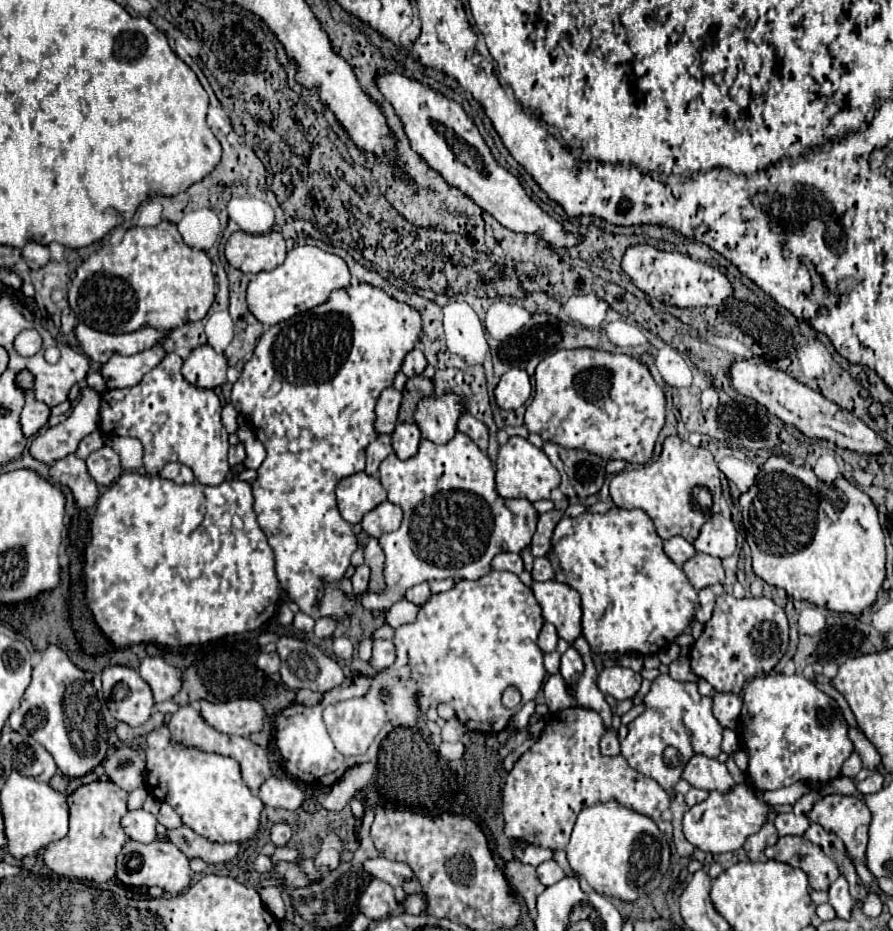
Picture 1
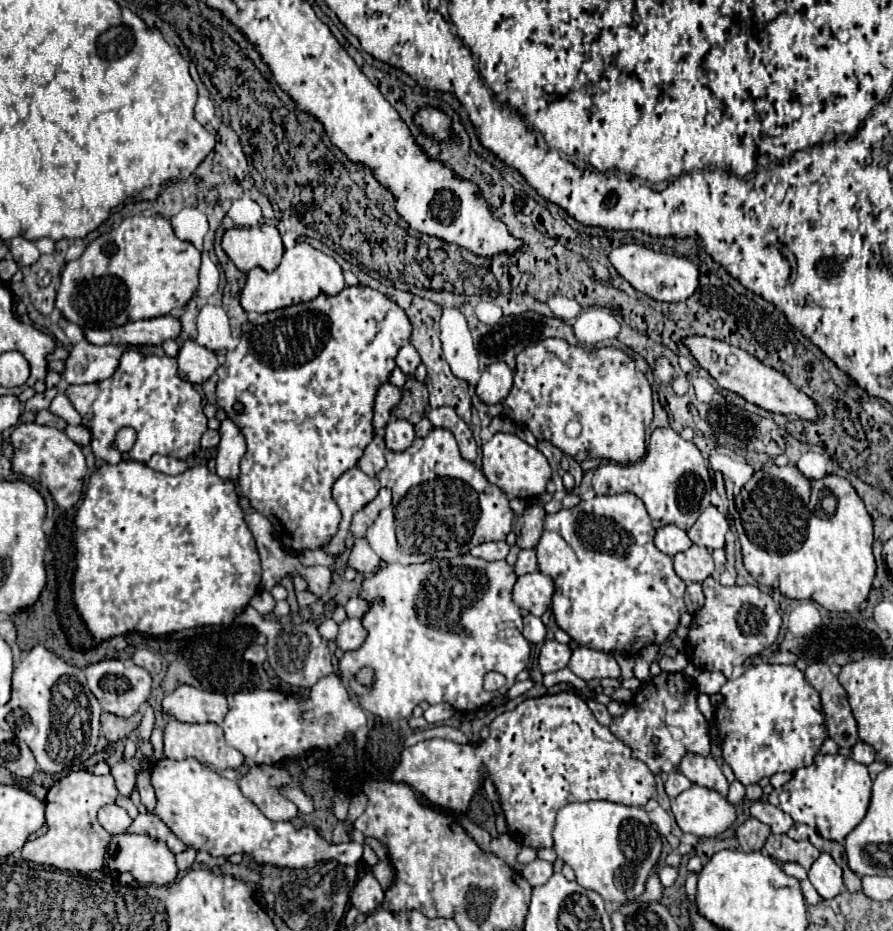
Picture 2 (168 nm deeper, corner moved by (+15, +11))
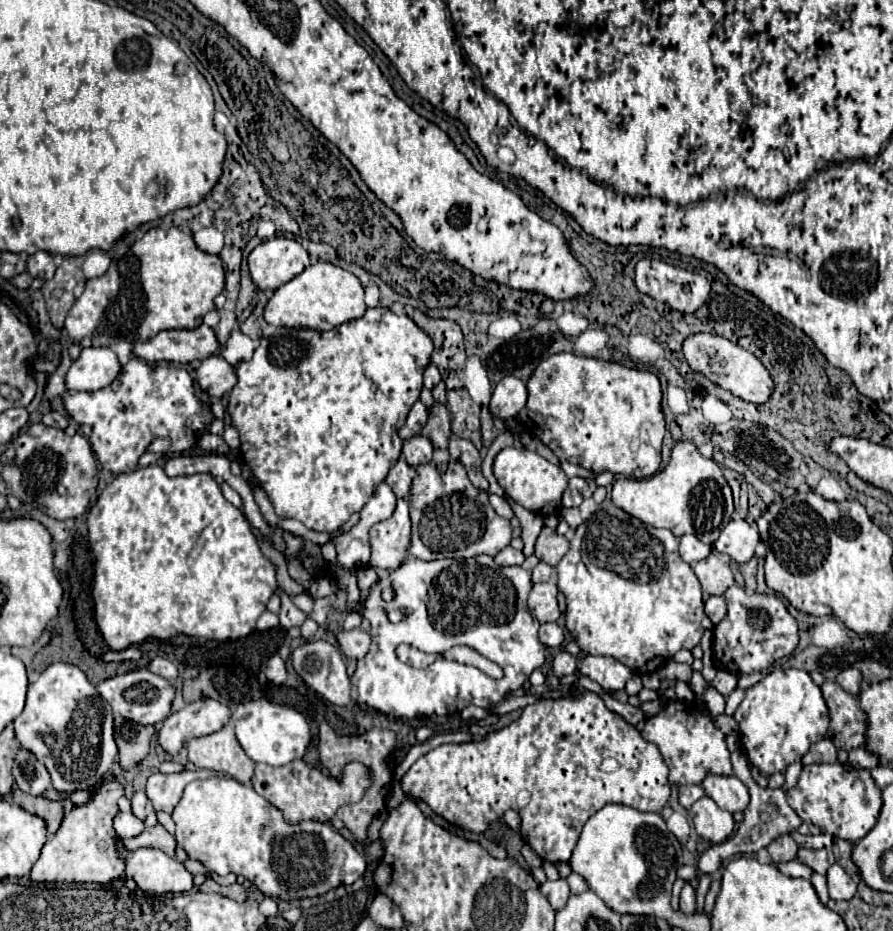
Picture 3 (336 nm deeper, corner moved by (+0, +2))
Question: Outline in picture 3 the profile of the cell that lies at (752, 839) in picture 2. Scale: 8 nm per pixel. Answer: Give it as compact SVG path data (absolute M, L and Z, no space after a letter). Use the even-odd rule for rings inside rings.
M783 835L783 837L777 837L767 849L773 857L773 863L781 863L781 861L793 861L797 857L799 845L793 841L791 835Z

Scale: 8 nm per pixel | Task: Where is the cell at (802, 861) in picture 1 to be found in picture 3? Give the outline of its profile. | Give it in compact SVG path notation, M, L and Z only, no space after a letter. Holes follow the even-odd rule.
M799 849L797 859L799 859L801 863L805 863L807 867L811 867L815 873L821 873L821 875L825 875L827 869L835 863L833 851L829 851L829 849L819 849L819 851Z

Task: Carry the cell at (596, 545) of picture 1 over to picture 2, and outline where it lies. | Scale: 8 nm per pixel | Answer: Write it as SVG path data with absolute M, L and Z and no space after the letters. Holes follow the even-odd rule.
M634 494L596 496L572 510L546 514L544 532L536 546L538 568L554 580L554 620L576 644L602 652L618 650L632 656L650 644L662 644L676 630L680 614L686 612L682 600L684 580L676 576L672 558L654 546L654 532L642 500Z

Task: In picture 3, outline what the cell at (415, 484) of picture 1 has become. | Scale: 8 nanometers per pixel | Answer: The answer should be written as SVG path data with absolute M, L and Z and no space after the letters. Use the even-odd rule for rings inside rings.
M449 461L449 469L439 473L435 463L419 465L415 485L411 489L409 509L413 521L413 541L409 553L433 561L445 557L477 557L481 553L495 557L511 543L511 523L499 517L489 505L487 493L475 489L467 481L467 473L459 461Z

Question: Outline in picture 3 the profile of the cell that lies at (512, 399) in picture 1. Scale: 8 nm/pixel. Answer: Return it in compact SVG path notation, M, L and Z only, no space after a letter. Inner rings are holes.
M509 375L497 383L489 409L497 419L507 421L507 419L515 417L525 407L525 401L527 401L525 383L519 377Z

